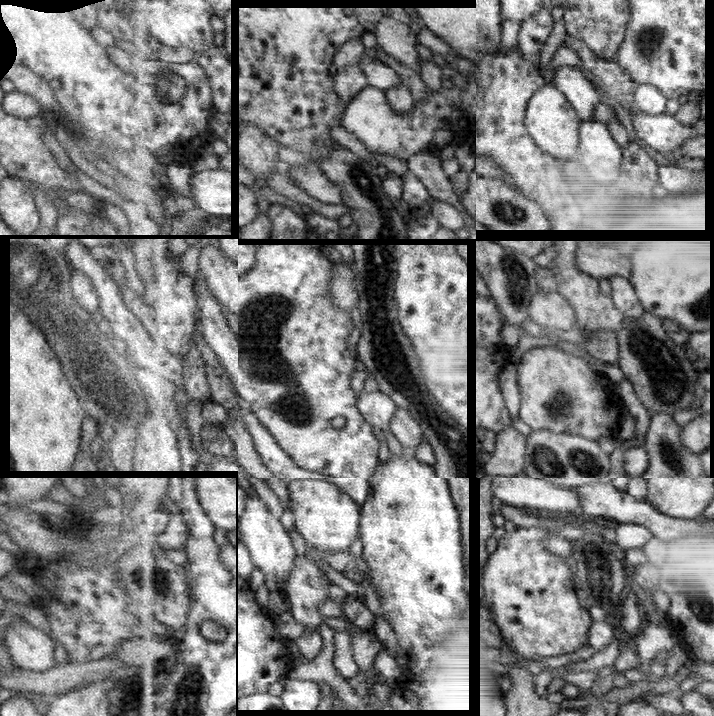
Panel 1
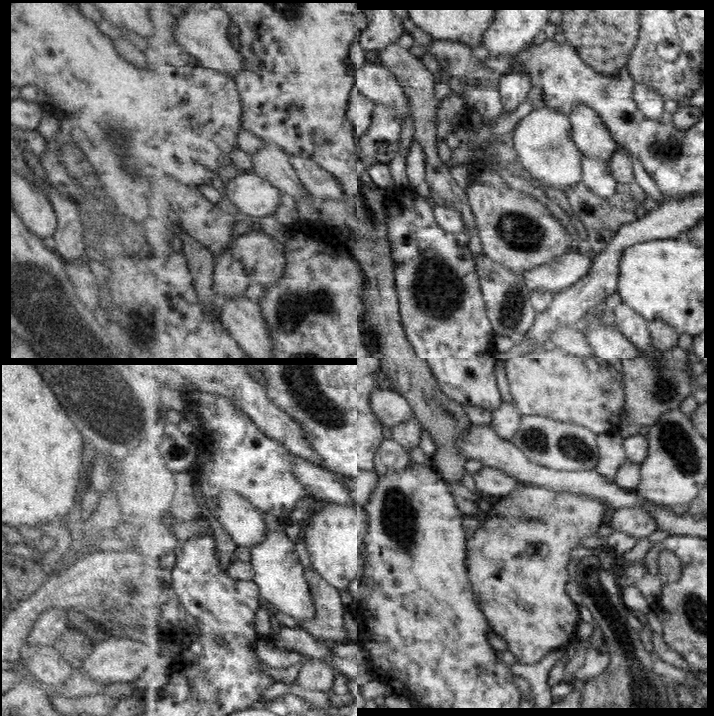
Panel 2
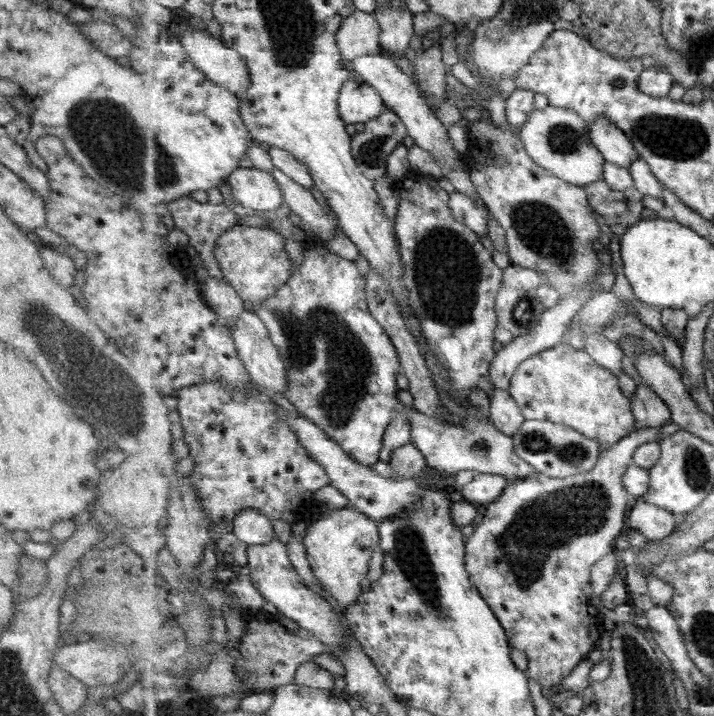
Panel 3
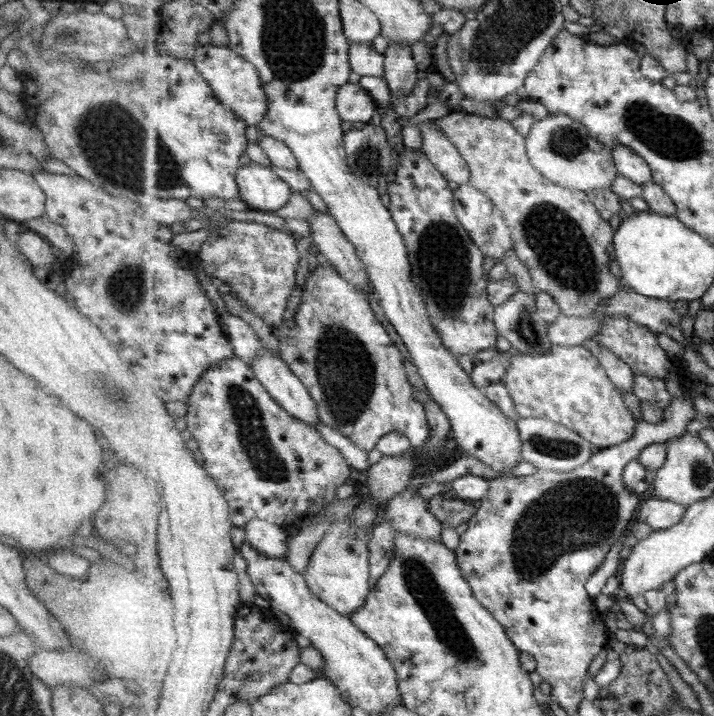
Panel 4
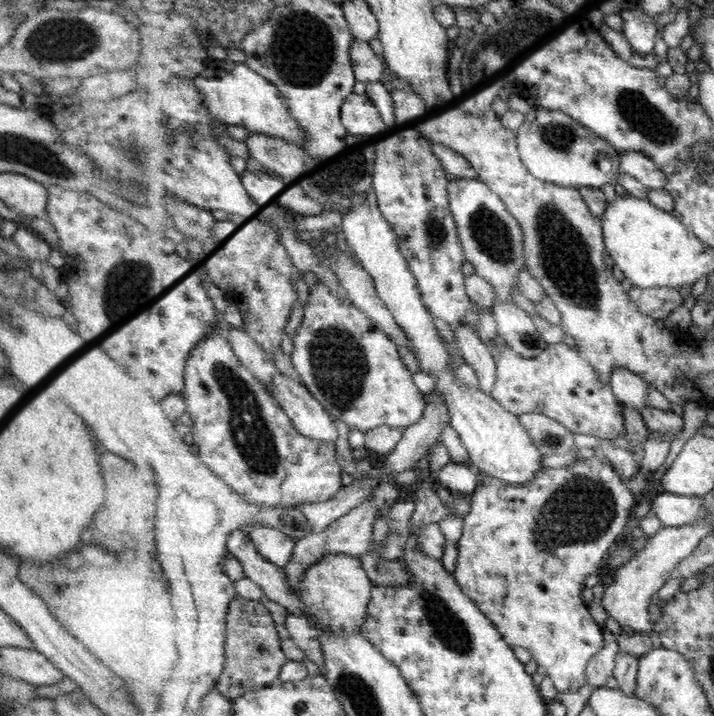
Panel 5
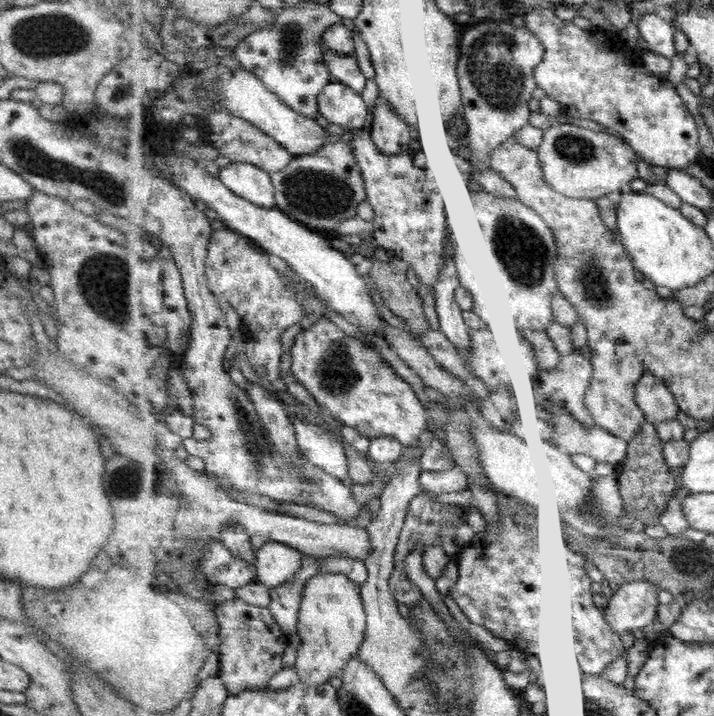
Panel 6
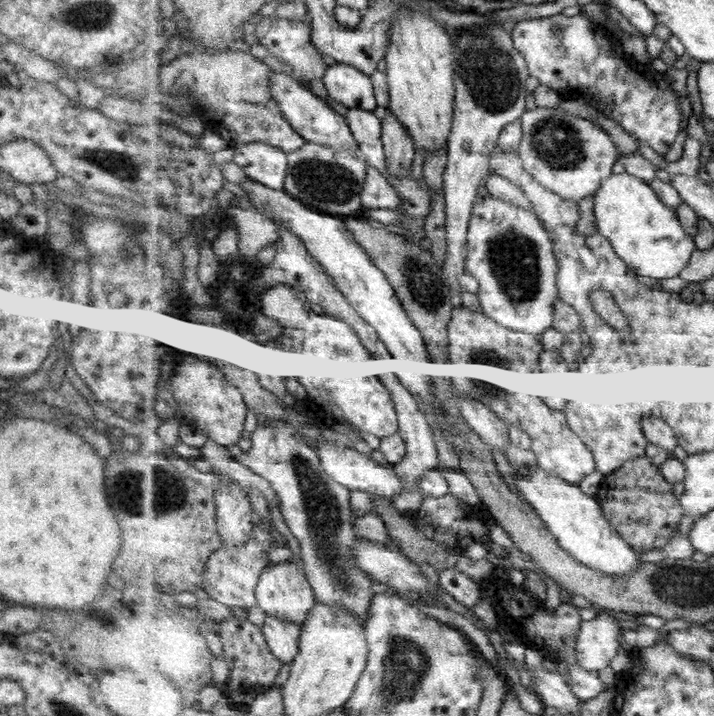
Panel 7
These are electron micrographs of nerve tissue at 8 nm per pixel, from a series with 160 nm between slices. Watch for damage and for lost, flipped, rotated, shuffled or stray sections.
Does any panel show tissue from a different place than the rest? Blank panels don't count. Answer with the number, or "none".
none

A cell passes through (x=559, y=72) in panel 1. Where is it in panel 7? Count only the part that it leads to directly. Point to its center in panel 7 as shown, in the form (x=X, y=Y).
(x=712, y=205)

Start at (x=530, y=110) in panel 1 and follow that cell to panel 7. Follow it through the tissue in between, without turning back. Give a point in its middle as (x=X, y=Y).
(x=573, y=157)

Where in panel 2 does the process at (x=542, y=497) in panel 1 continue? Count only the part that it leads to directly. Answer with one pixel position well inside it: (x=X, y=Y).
(x=490, y=481)

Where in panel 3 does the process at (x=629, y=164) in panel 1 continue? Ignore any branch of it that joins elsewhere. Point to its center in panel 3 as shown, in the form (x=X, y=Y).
(x=623, y=210)

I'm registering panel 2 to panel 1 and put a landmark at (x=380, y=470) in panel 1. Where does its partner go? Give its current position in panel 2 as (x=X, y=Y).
(x=382, y=457)

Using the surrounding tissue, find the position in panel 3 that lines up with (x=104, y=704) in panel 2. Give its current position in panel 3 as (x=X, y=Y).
(x=103, y=698)

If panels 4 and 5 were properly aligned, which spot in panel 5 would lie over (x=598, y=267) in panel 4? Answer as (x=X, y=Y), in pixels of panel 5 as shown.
(x=594, y=261)

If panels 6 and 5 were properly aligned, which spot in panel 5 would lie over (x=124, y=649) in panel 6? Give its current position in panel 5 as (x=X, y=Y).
(x=126, y=641)

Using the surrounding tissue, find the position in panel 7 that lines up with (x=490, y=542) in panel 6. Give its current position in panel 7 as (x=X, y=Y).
(x=500, y=552)

